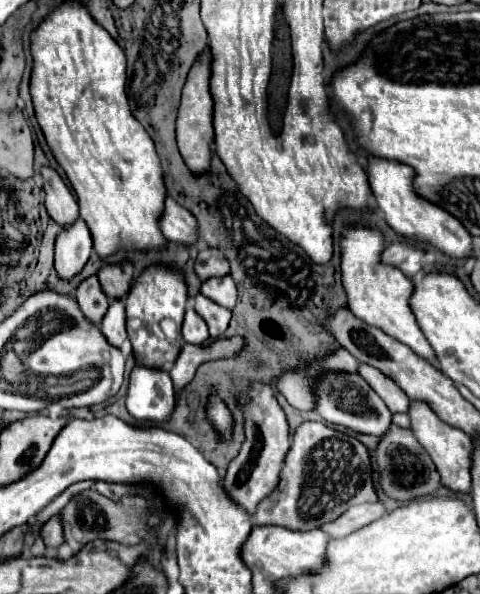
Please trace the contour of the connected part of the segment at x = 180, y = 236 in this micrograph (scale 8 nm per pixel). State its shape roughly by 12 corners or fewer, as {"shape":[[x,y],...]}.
{"shape":[[165,199],[159,227],[179,243],[197,241],[195,217]]}

